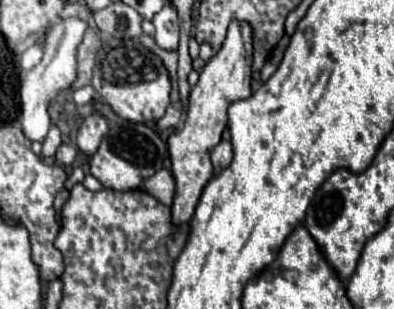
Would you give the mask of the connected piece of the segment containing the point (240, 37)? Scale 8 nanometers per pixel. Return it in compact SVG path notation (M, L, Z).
M232 22L228 28L228 36L224 40L224 48L210 58L210 62L200 72L198 84L190 90L190 102L182 128L170 134L168 138L172 176L176 182L176 194L172 202L174 226L182 226L192 218L204 184L214 176L210 152L220 142L222 132L228 124L228 112L226 112L228 106L232 102L246 100L252 94L250 76L252 76L252 28L248 28L248 24Z

